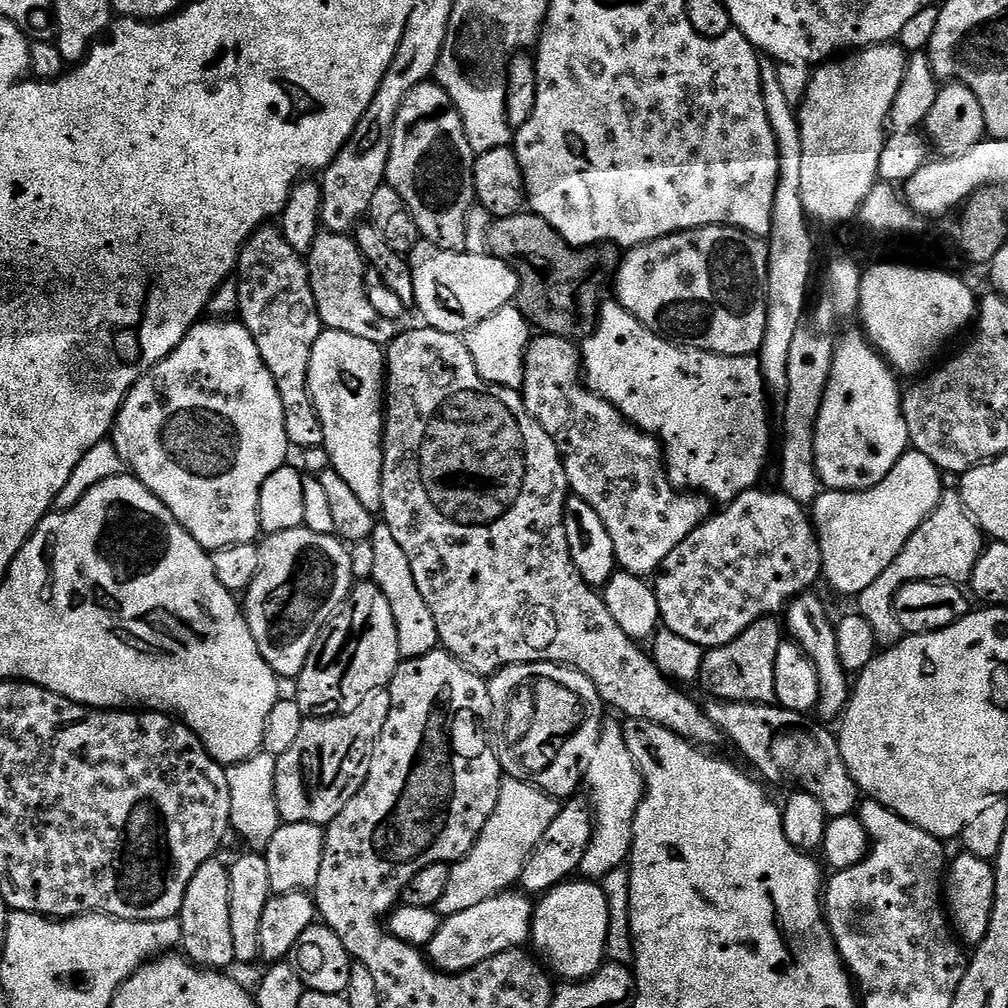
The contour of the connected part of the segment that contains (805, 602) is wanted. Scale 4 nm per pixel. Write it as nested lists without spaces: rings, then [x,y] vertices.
[[[805,594],[796,597],[786,609],[786,617],[788,616],[788,624],[786,620],[786,628],[792,631],[791,639],[799,644],[800,648],[810,658],[810,662],[814,662],[814,670],[818,670],[818,690],[820,691],[820,703],[818,705],[818,716],[821,721],[833,722],[839,721],[843,717],[844,709],[848,707],[850,699],[850,673],[844,669],[838,654],[838,638],[836,637],[836,624],[834,620],[828,617],[828,608],[819,600],[818,597],[812,596],[816,594]]]

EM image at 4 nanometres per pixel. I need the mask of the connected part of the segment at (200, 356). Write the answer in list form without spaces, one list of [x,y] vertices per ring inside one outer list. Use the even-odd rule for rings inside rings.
[[[204,318],[182,338],[182,342],[162,362],[158,362],[130,390],[130,394],[116,415],[116,423],[110,433],[110,439],[116,445],[131,475],[150,489],[167,508],[174,518],[192,537],[206,550],[229,548],[239,544],[250,544],[261,535],[258,518],[258,498],[266,478],[274,474],[274,470],[285,467],[284,460],[290,453],[288,435],[286,434],[286,414],[282,410],[282,398],[278,394],[278,386],[262,358],[258,354],[258,346],[250,334],[248,327],[236,318]]]

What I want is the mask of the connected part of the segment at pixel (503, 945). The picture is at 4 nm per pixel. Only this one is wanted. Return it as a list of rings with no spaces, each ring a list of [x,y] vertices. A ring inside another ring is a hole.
[[[520,890],[500,892],[494,898],[470,910],[447,917],[441,923],[438,934],[426,945],[426,956],[441,972],[465,972],[511,948],[520,948],[529,943],[532,935],[533,901]]]

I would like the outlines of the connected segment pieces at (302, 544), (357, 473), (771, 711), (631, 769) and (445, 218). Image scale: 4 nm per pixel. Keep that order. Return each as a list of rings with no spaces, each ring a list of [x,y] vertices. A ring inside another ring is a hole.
[[[303,526],[271,533],[265,540],[268,541],[259,545],[258,574],[248,588],[248,601],[243,601],[242,608],[248,617],[250,634],[254,634],[254,642],[258,642],[262,658],[266,658],[268,665],[276,671],[277,677],[295,678],[299,676],[302,666],[306,666],[306,658],[318,634],[352,592],[352,554],[349,545],[335,535],[314,534],[314,530]]]
[[[321,331],[318,342],[314,342],[310,354],[310,370],[308,371],[308,393],[316,407],[318,418],[322,422],[324,442],[331,471],[337,472],[354,490],[358,502],[366,506],[366,510],[379,513],[382,509],[382,476],[384,474],[384,418],[386,415],[386,352],[374,342],[366,342],[366,338],[354,338],[354,334],[345,332]]]
[[[709,699],[706,704],[708,717],[715,722],[725,737],[732,739],[733,744],[744,754],[745,758],[765,776],[769,785],[788,784],[793,780],[801,784],[818,803],[824,807],[825,817],[850,816],[857,811],[862,800],[860,787],[854,782],[846,762],[842,758],[840,741],[831,727],[825,726],[819,719],[803,712],[791,712],[771,704],[734,704],[727,700]]]
[[[605,719],[598,742],[586,761],[583,783],[592,791],[595,832],[584,854],[582,872],[587,879],[600,882],[612,870],[622,867],[632,855],[632,831],[636,811],[644,800],[644,776],[626,746],[624,724],[619,719]]]
[[[435,82],[414,86],[414,90],[410,90],[410,94],[406,94],[406,102],[402,102],[402,110],[398,110],[398,118],[394,122],[386,184],[396,190],[404,200],[404,207],[417,224],[419,235],[432,244],[437,244],[440,248],[451,252],[458,252],[464,248],[468,215],[472,213],[473,207],[477,203],[476,160],[477,154],[466,138],[462,118],[454,106],[450,94]]]

